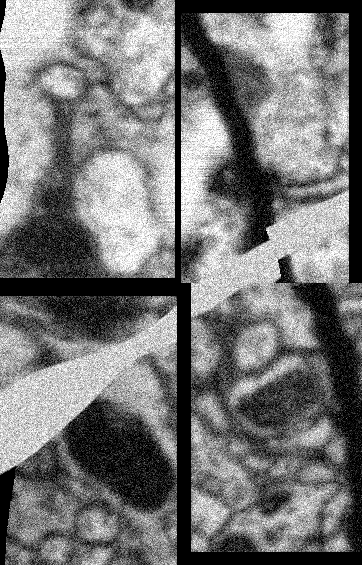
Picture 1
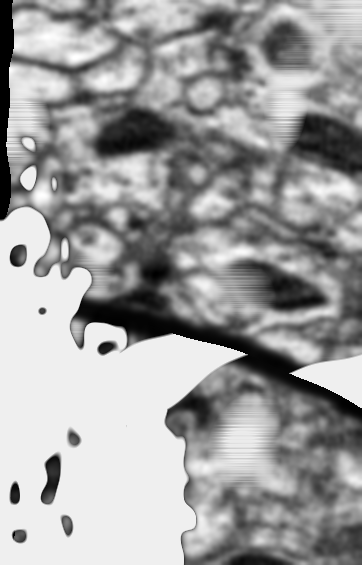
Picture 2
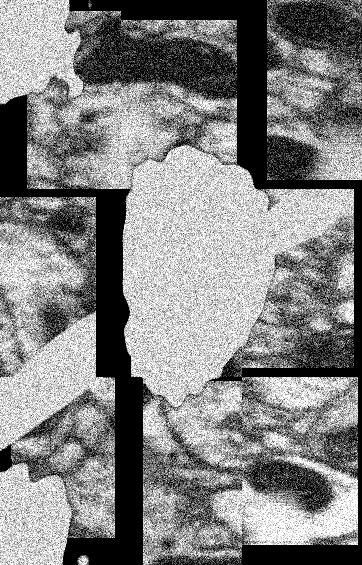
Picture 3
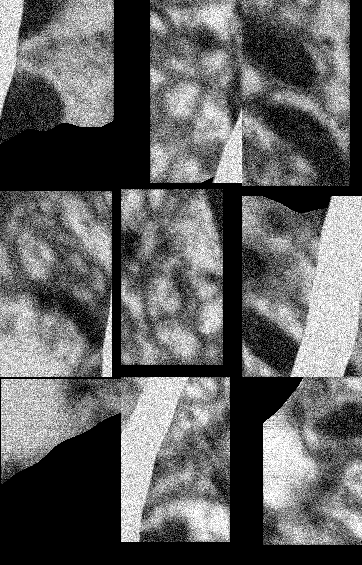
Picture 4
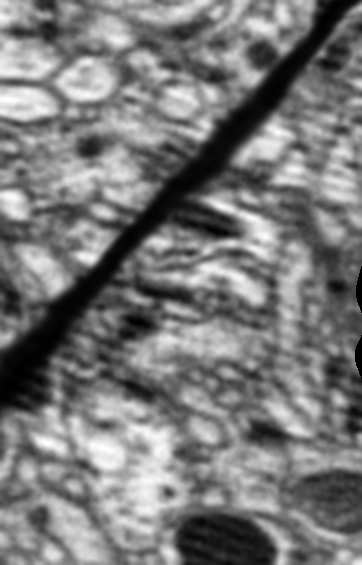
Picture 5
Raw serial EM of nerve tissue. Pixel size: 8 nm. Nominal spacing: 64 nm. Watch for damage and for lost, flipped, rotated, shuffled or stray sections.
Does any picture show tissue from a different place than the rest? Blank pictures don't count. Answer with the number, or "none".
1

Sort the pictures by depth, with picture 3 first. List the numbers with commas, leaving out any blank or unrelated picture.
3, 4, 2, 5

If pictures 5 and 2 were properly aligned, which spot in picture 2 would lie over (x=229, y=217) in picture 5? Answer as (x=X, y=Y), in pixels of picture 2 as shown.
(x=297, y=284)

